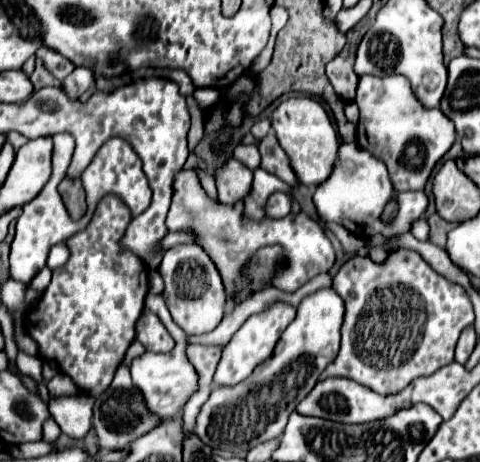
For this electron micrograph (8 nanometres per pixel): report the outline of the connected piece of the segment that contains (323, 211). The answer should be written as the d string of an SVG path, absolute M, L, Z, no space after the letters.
M341 143L339 147L339 159L335 163L335 169L331 177L321 183L313 195L313 205L317 209L317 215L327 221L327 223L339 223L345 227L349 233L369 239L373 235L383 235L383 237L397 237L403 233L409 233L413 223L425 217L429 197L423 191L403 191L399 193L399 213L393 221L393 225L385 225L379 217L385 207L385 203L393 197L393 185L387 175L385 163L381 159L369 155L369 151L361 149L357 143Z

